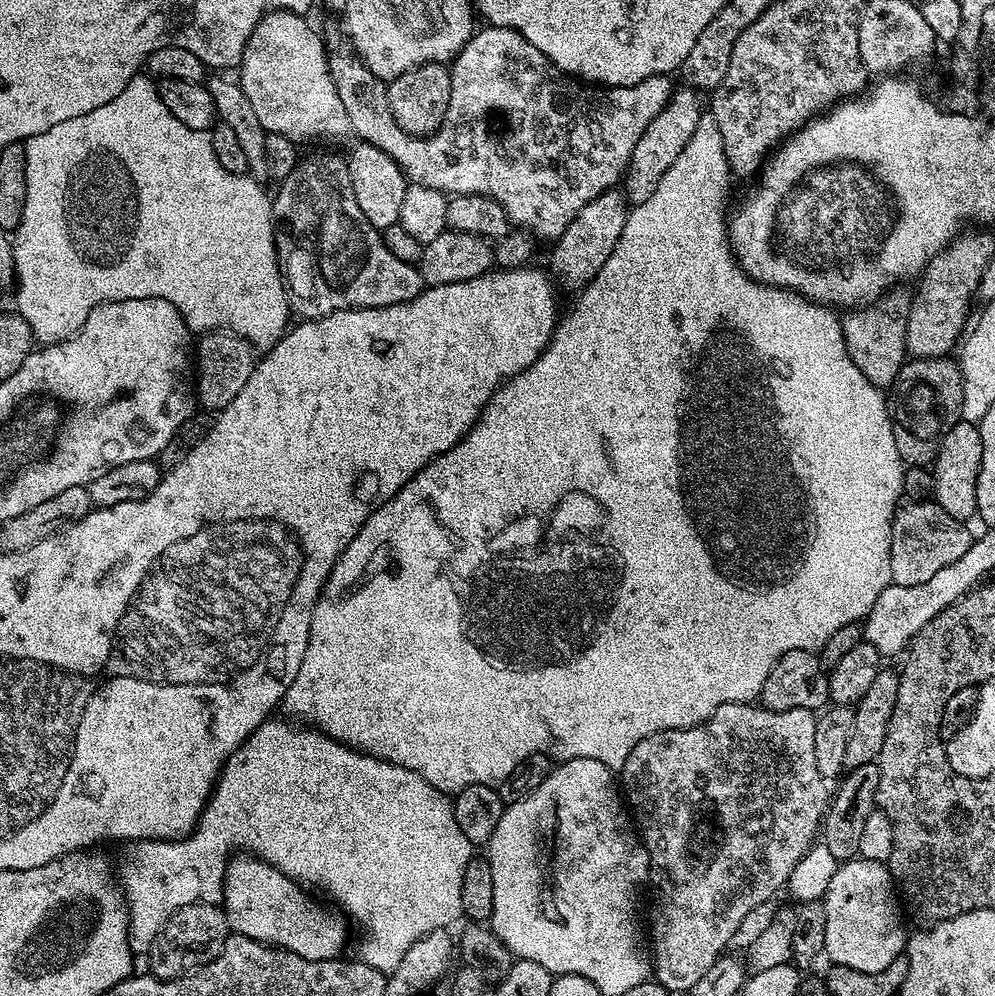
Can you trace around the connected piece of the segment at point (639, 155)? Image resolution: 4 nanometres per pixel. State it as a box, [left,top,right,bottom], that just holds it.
[622,86,702,205]

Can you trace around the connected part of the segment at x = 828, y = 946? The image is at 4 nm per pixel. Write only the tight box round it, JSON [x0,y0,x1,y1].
[822,858,906,974]

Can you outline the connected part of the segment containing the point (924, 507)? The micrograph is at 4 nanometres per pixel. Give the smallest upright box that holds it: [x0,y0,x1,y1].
[890,500,974,586]

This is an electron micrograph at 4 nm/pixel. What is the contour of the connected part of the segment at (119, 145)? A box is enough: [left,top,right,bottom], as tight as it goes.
[12,74,290,350]

